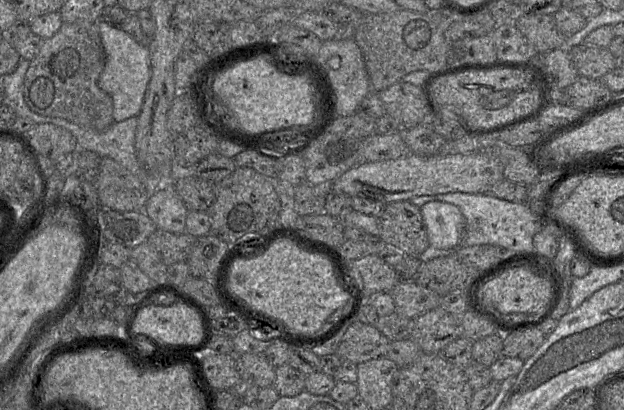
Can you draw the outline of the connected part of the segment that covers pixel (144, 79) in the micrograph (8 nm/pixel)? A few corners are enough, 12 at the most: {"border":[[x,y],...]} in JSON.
{"border":[[99,20],[106,65],[99,86],[114,121],[137,117],[151,54],[121,27]]}

